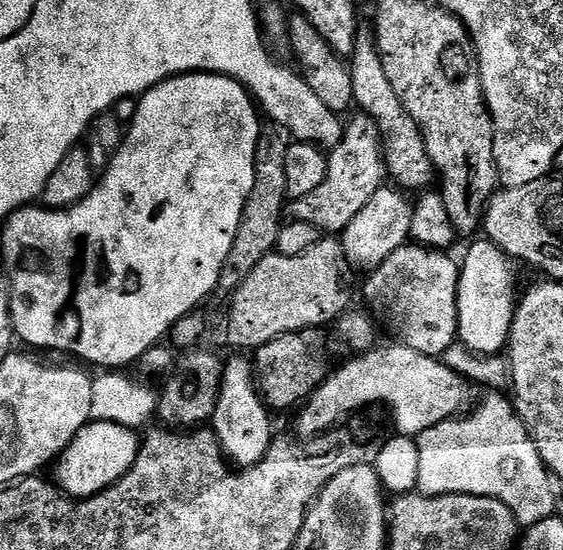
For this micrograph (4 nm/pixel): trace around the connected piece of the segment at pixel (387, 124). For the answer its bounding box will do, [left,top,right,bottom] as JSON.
[348,29,436,192]

